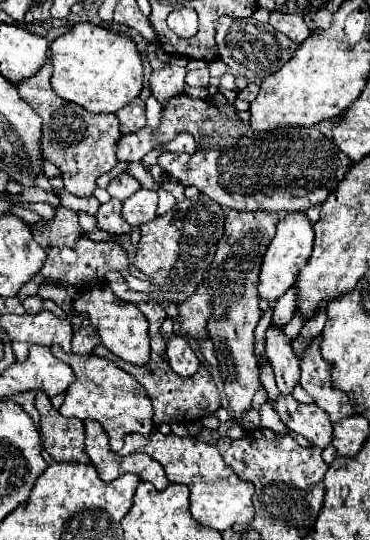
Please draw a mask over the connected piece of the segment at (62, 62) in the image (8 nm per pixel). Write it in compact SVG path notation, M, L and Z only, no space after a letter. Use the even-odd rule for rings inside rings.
M79 22L67 34L55 38L49 52L53 64L51 86L55 94L89 112L115 114L135 100L143 88L141 54L137 52L135 42L123 34Z

